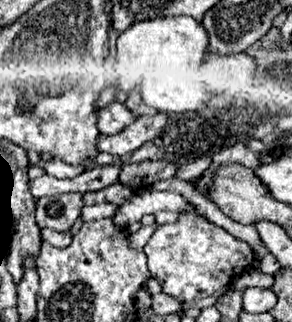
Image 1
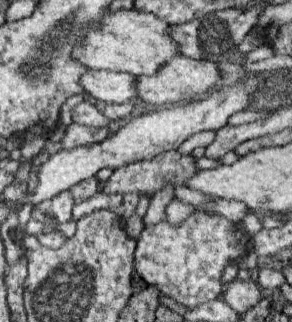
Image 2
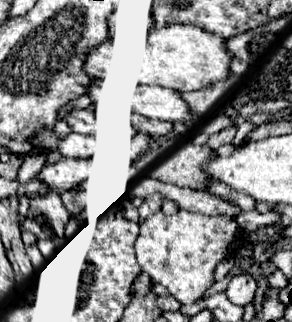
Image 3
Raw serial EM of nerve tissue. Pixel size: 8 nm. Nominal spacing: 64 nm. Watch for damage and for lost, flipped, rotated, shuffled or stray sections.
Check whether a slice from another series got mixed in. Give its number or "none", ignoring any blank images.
none

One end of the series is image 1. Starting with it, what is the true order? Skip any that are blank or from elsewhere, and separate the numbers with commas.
1, 3, 2

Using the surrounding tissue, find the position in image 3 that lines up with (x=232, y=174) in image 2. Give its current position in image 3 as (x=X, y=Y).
(x=231, y=163)

